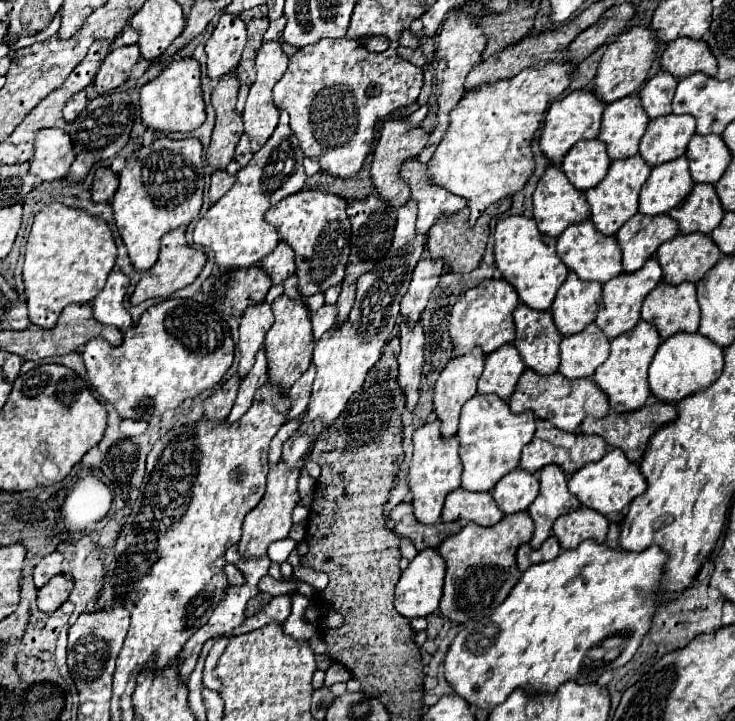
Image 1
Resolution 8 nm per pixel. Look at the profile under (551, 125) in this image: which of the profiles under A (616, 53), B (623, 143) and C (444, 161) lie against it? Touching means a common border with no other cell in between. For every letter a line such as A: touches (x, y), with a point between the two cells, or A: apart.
A: touches (598, 96)
B: touches (601, 120)
C: touches (547, 110)

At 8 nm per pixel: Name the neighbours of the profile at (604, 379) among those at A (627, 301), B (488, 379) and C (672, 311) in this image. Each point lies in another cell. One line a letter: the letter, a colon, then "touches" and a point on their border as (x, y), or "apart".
A: touches (625, 331)
B: apart
C: touches (654, 325)

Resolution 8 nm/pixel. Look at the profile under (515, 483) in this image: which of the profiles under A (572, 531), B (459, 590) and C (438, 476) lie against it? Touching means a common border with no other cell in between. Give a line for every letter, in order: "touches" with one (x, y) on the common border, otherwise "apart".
A: apart
B: touches (515, 511)
C: apart

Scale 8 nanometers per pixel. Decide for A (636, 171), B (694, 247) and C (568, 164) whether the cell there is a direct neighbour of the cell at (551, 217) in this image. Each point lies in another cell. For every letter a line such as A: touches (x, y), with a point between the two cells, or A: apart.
A: touches (587, 204)
B: apart
C: touches (568, 179)

